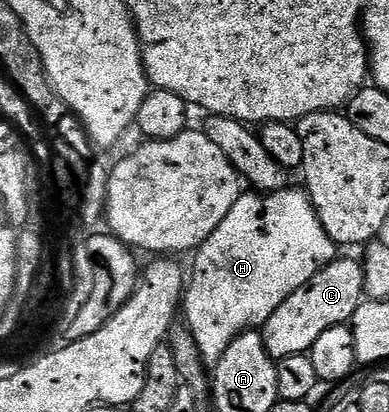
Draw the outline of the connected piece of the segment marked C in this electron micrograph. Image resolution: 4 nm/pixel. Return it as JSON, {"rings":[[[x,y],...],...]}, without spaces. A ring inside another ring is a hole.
{"rings":[[[339,256],[329,262],[304,288],[296,288],[276,312],[261,327],[260,333],[270,357],[277,360],[310,351],[318,337],[328,328],[345,326],[353,318],[356,308],[364,301],[364,272],[357,257]]]}

